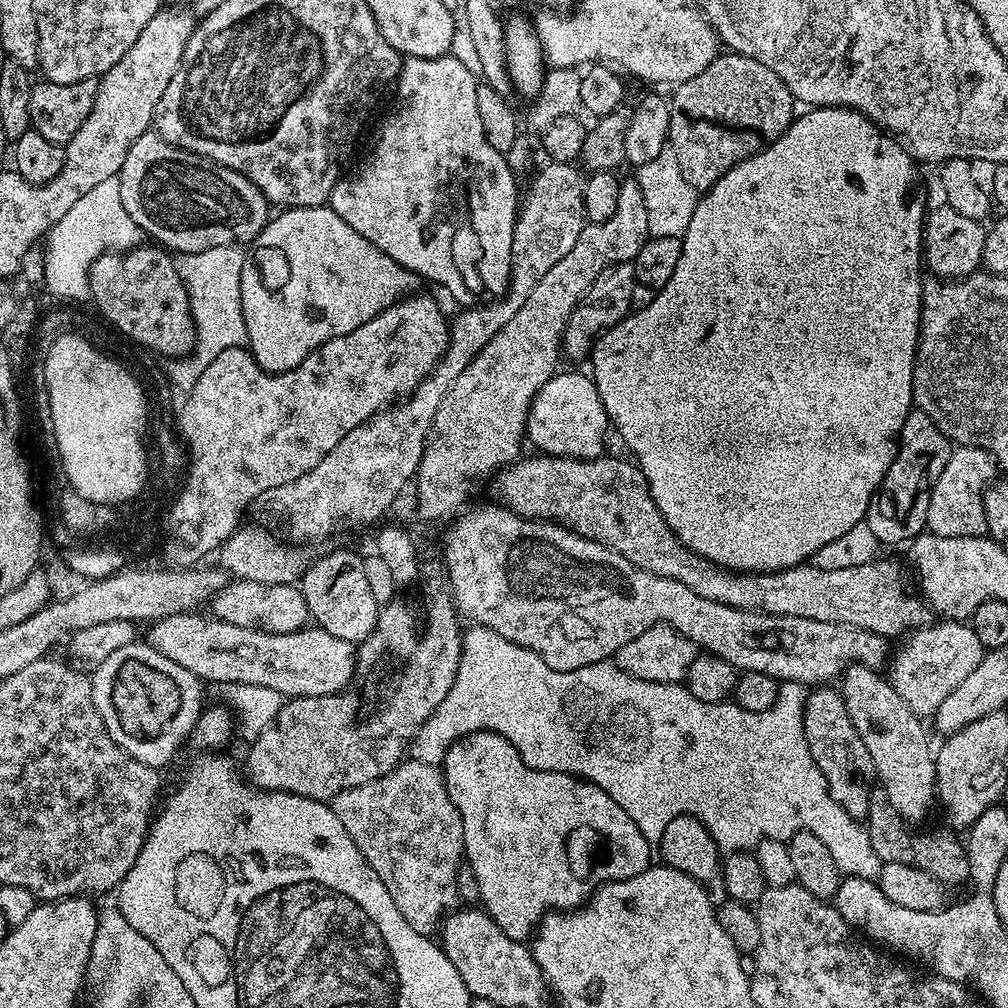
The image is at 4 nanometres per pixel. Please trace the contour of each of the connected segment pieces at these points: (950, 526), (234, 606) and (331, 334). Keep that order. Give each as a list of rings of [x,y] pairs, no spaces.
[[[961,444],[953,447],[932,487],[927,531],[946,538],[970,538],[987,533],[984,491],[997,479],[998,465],[986,450]]]
[[[232,578],[212,593],[211,608],[211,615],[224,623],[274,634],[297,632],[310,620],[306,598],[296,584],[263,584]]]
[[[331,207],[290,208],[273,215],[247,249],[242,269],[242,310],[245,317],[272,316],[276,323],[276,337],[272,344],[288,356],[288,364],[295,366],[314,348],[350,330],[358,330],[370,318],[386,310],[397,300],[417,291],[416,273],[406,270],[390,254],[378,250],[358,230],[346,226]]]

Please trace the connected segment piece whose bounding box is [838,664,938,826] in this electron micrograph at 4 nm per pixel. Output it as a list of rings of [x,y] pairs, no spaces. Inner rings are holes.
[[[849,664],[844,669],[838,680],[838,691],[844,700],[846,712],[850,716],[850,722],[862,738],[863,745],[866,746],[867,753],[875,768],[875,779],[879,787],[884,788],[894,810],[909,825],[915,826],[919,820],[924,820],[928,816],[928,811],[932,808],[932,800],[937,799],[936,790],[936,762],[933,749],[928,749],[928,736],[924,733],[925,721],[912,713],[910,706],[898,698],[894,690],[891,679],[880,677],[881,673],[873,668],[866,668],[861,664]]]

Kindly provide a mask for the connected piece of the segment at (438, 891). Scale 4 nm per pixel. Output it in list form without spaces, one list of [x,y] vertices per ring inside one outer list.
[[[408,758],[385,776],[342,790],[332,797],[330,806],[334,814],[338,814],[338,822],[346,826],[346,834],[354,838],[354,846],[362,850],[362,858],[366,858],[374,874],[382,878],[382,886],[390,890],[390,898],[394,898],[394,906],[402,910],[402,918],[406,918],[414,930],[431,933],[441,917],[457,907],[456,872],[464,856],[460,812],[444,788],[441,769],[436,764]]]

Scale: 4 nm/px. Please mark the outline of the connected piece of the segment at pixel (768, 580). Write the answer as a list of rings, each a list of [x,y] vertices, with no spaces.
[[[611,454],[596,456],[592,460],[579,460],[569,456],[532,455],[536,456],[525,455],[513,460],[498,473],[500,496],[504,499],[502,504],[507,511],[523,516],[525,520],[551,522],[562,528],[569,528],[571,532],[578,533],[590,542],[598,542],[614,550],[614,554],[622,554],[626,562],[650,574],[682,582],[682,586],[694,590],[694,594],[710,602],[722,602],[722,606],[765,612],[771,616],[814,618],[814,622],[846,624],[849,628],[861,628],[885,638],[893,638],[892,636],[898,635],[899,632],[908,634],[933,623],[932,609],[917,595],[913,585],[912,588],[908,585],[908,580],[896,560],[877,558],[868,564],[855,564],[834,570],[822,570],[815,568],[810,562],[805,562],[792,568],[783,568],[781,572],[733,572],[731,568],[721,568],[720,565],[711,564],[706,558],[694,554],[672,533],[654,498],[648,493],[646,478],[631,459],[615,460]]]

